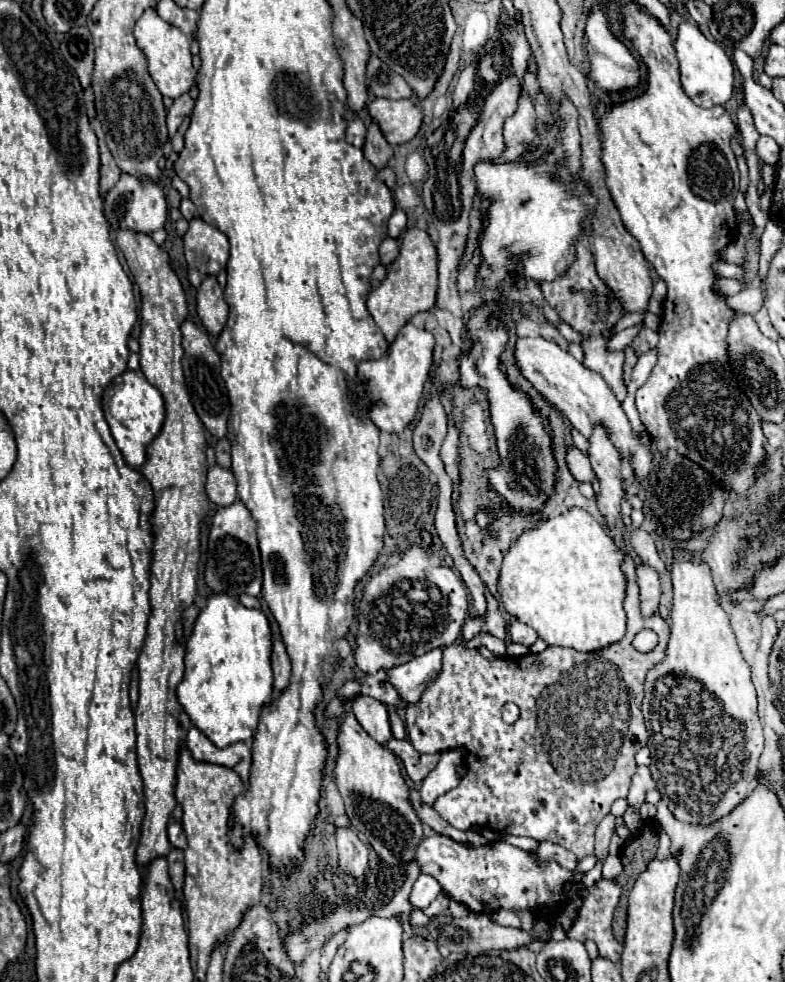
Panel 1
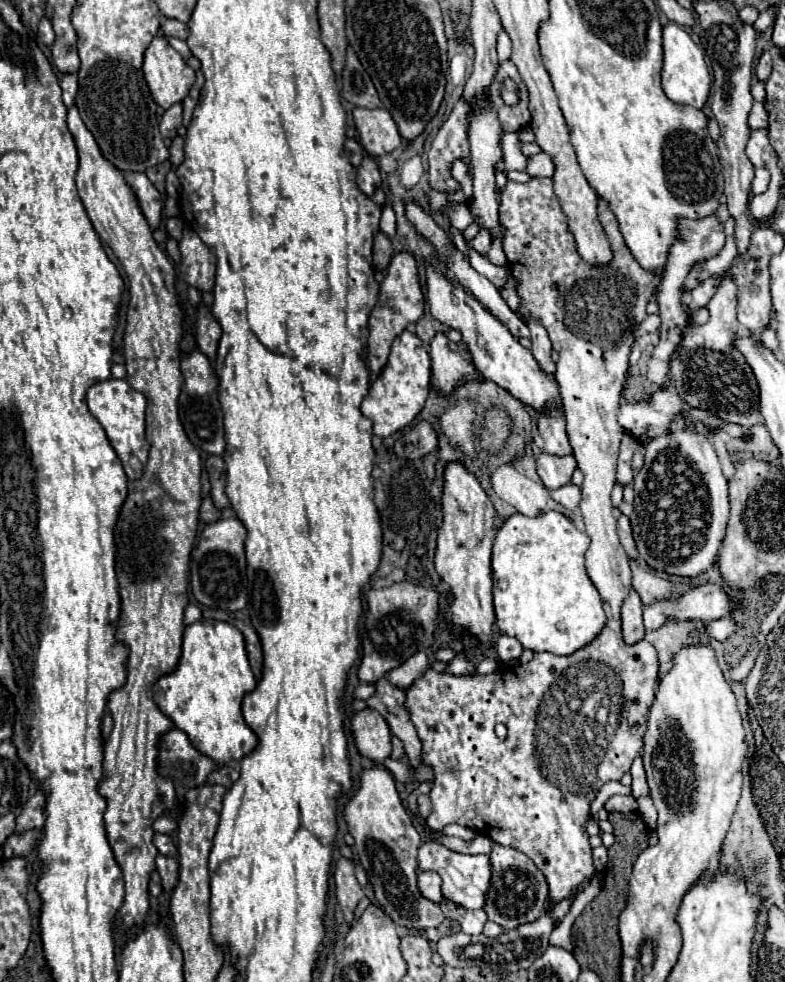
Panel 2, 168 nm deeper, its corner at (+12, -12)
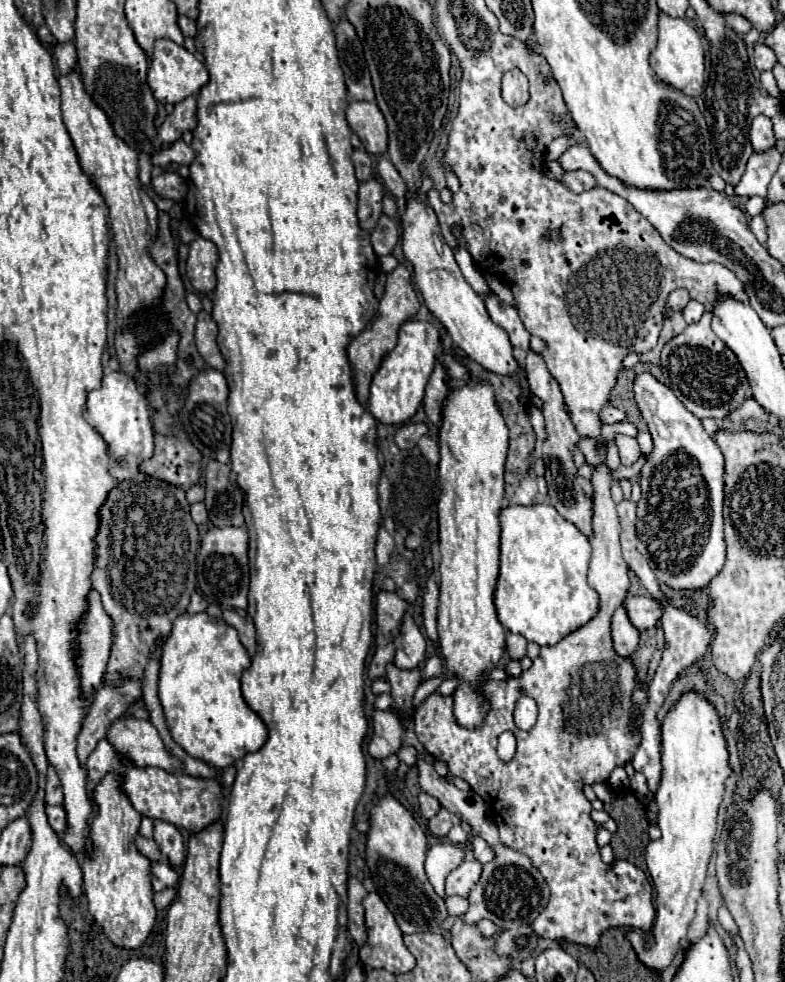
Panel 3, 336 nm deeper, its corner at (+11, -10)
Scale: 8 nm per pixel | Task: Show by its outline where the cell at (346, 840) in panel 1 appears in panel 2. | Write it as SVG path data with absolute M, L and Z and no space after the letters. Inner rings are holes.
M339 858L333 870L333 878L335 878L335 896L337 902L345 914L345 920L351 924L353 922L353 910L357 906L357 902L365 896L361 886L355 880L355 864L349 858Z

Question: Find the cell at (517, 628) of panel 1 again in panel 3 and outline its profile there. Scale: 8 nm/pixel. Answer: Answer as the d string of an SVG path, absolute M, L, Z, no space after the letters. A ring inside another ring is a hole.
M508 634L506 636L506 652L512 660L522 660L526 656L526 638L520 634Z

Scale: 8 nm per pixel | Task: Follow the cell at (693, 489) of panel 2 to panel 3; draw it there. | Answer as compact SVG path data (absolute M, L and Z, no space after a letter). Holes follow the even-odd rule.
M642 372L634 380L634 396L636 404L646 420L654 450L642 468L640 486L642 500L638 502L638 550L644 560L650 564L656 578L680 592L694 592L710 584L724 566L726 544L724 544L724 522L722 522L722 504L724 504L724 458L718 444L708 436L702 428L702 422L688 412L682 402L674 396L674 392L658 382L650 372Z

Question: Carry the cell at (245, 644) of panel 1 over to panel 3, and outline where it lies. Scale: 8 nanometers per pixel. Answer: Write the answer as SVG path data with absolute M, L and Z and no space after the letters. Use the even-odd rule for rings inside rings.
M206 612L184 614L174 620L172 634L168 636L162 652L158 698L166 716L168 730L178 746L182 746L192 758L204 760L212 768L232 766L236 760L242 760L248 752L262 748L268 738L268 728L264 720L246 704L240 692L240 676L250 666L250 656L240 644L236 630L228 626L222 618L212 618Z

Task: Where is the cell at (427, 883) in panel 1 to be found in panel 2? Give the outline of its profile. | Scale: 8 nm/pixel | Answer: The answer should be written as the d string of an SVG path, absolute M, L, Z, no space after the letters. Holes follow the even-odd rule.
M419 872L419 876L417 876L417 886L419 886L419 892L421 892L427 900L431 900L431 902L435 902L435 904L439 904L439 902L443 900L439 874Z

